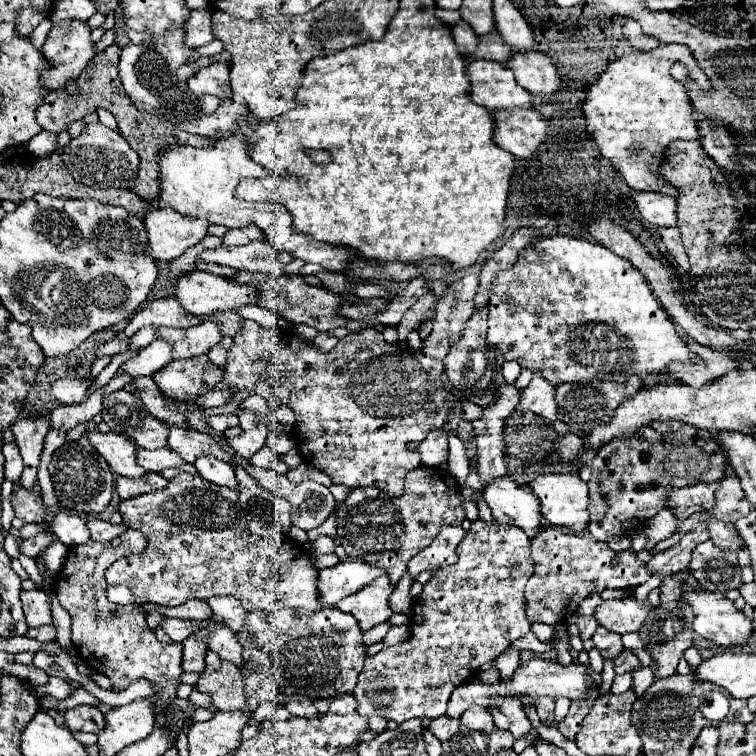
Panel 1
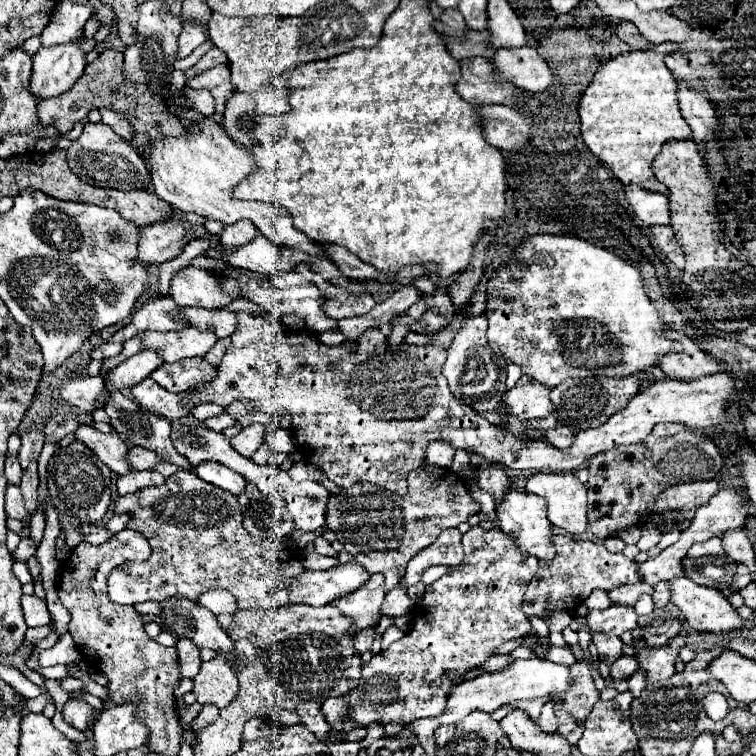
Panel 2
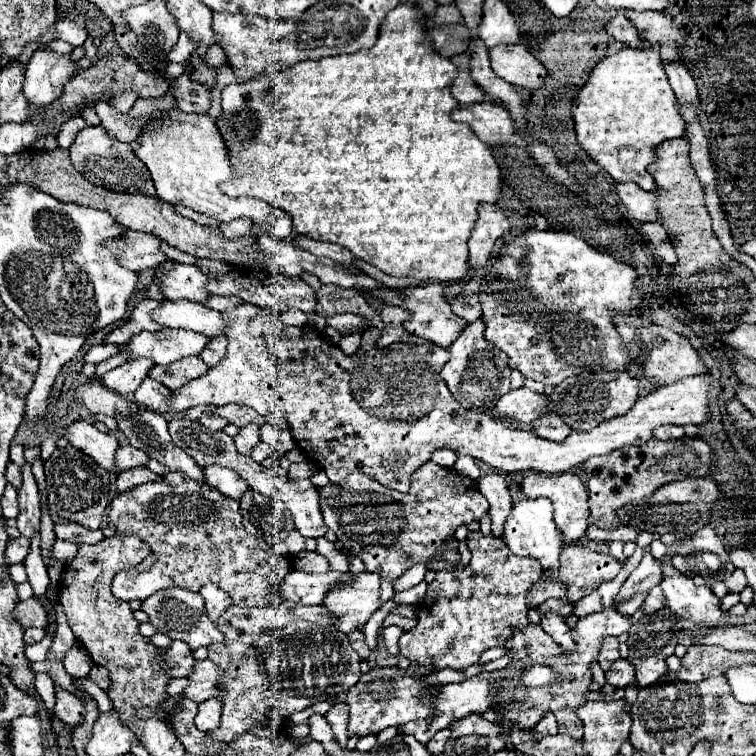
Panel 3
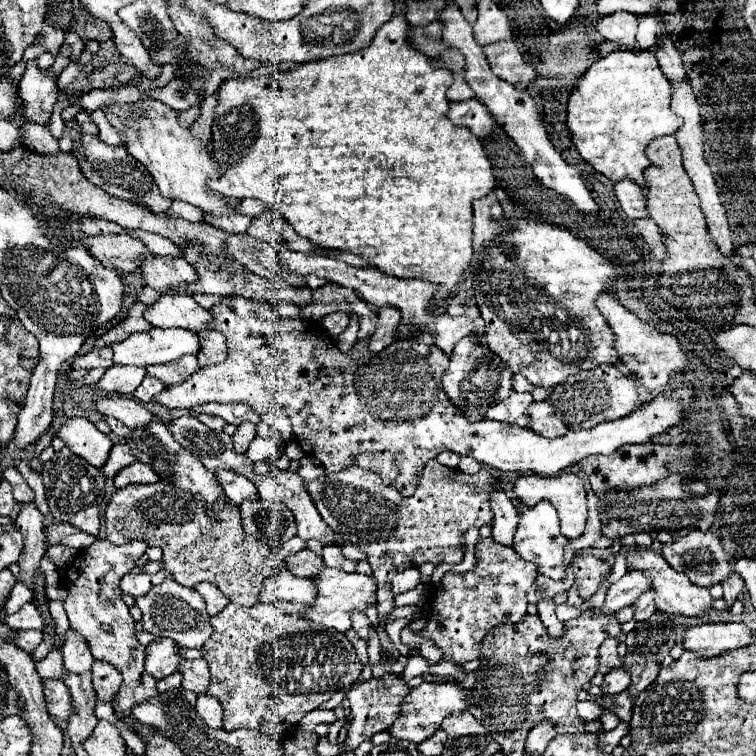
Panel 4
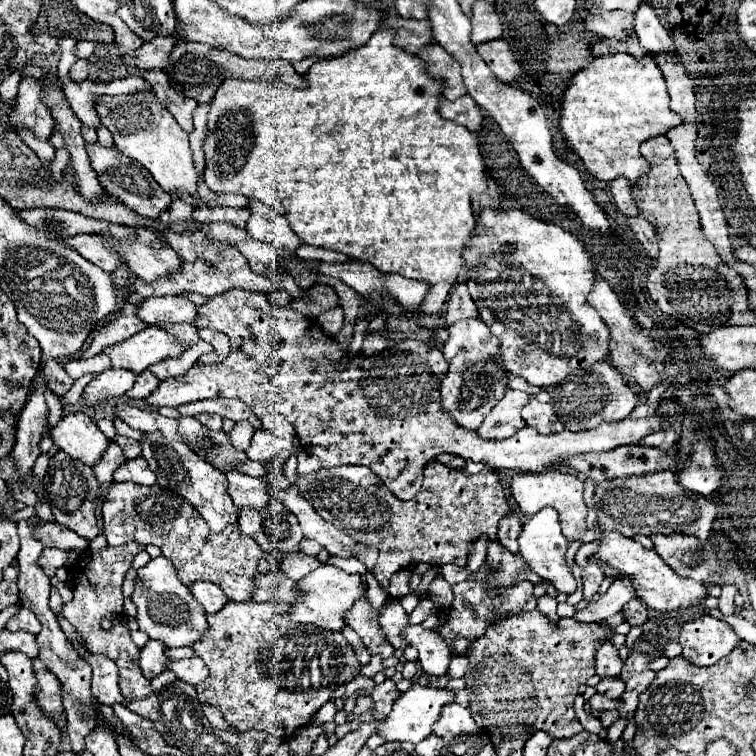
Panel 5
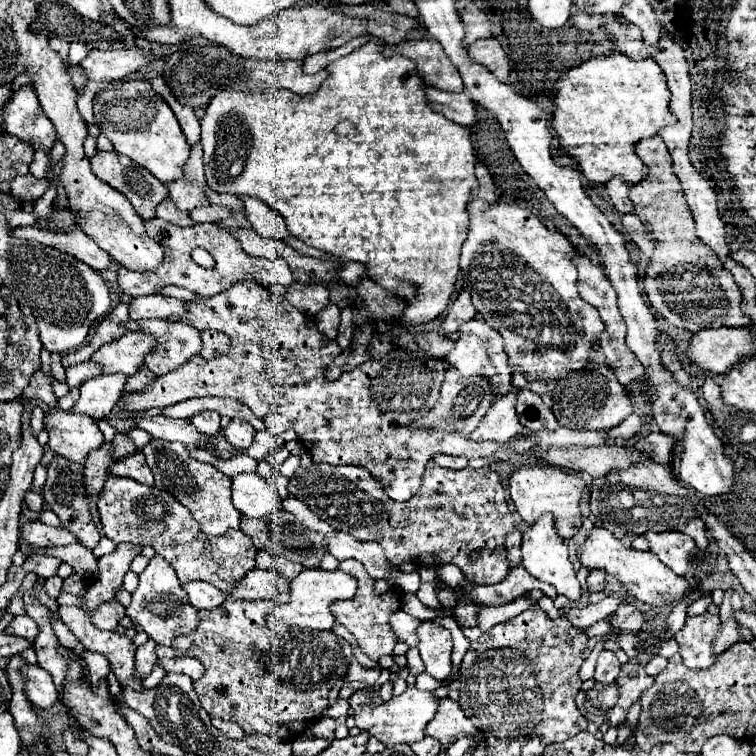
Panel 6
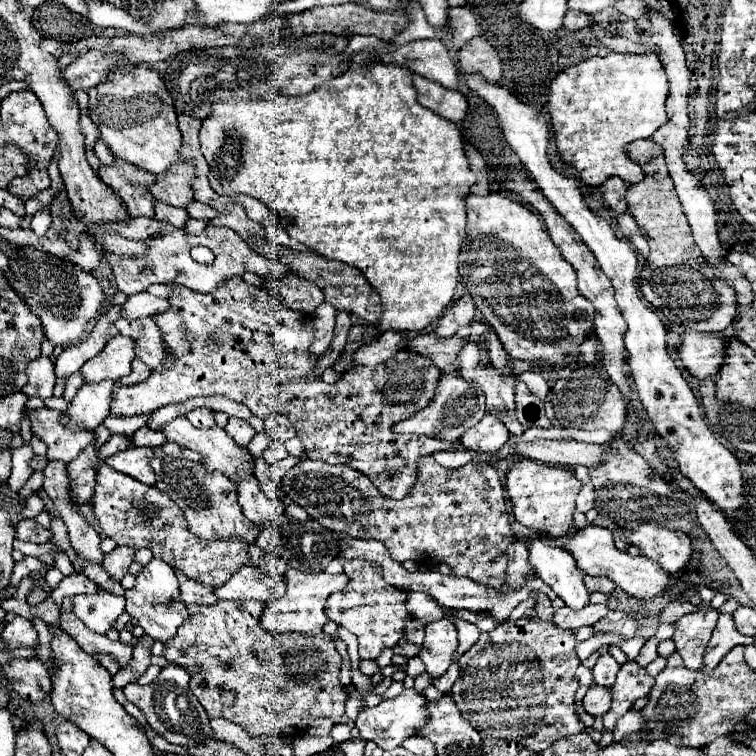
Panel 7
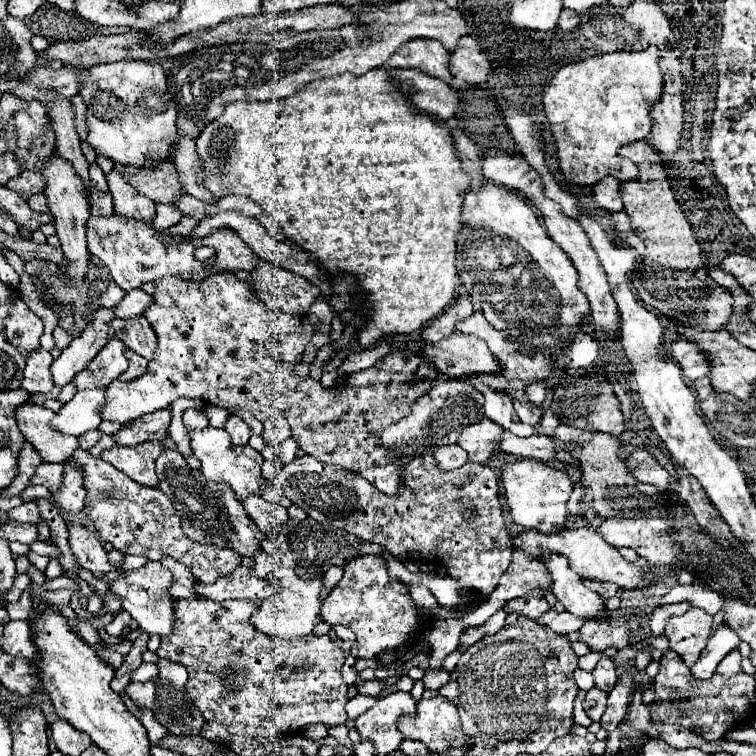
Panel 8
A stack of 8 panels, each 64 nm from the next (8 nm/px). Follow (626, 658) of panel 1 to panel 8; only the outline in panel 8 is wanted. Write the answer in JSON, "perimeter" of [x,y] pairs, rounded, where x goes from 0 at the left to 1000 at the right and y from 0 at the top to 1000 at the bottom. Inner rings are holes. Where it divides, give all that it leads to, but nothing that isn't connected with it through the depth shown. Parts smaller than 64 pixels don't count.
{"perimeter":[[[794,910],[778,913],[778,918],[775,918],[770,934],[772,934],[775,944],[778,944],[786,955],[794,955],[796,944],[799,944],[799,939],[802,939],[802,923],[804,923],[804,918],[796,915]]]}

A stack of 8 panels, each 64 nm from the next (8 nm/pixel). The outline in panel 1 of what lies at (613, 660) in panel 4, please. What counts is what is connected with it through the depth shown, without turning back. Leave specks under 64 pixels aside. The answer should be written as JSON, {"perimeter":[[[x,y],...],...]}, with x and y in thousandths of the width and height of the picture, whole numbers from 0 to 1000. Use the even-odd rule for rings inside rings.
{"perimeter":[[[791,828],[788,831],[788,836],[786,836],[786,841],[783,841],[783,849],[786,849],[786,854],[794,860],[794,865],[799,868],[799,870],[815,870],[820,862],[823,862],[823,847],[820,847],[820,839],[815,839],[815,836],[810,836],[810,833],[804,833],[802,828]]]}

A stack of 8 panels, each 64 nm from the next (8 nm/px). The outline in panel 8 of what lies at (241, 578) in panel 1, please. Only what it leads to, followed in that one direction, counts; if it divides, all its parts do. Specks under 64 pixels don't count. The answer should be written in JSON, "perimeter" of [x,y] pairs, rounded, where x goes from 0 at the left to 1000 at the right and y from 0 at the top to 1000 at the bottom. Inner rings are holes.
{"perimeter":[[[114,595],[98,598],[95,606],[108,614],[114,624],[114,680],[124,690],[138,717],[151,720],[151,725],[167,733],[188,733],[196,741],[225,735],[243,746],[267,772],[283,772],[288,765],[307,759],[317,749],[320,735],[304,722],[265,720],[251,714],[241,701],[241,688],[233,680],[228,661],[209,646],[196,646],[177,638],[148,614],[140,614],[135,606],[127,606]]]}

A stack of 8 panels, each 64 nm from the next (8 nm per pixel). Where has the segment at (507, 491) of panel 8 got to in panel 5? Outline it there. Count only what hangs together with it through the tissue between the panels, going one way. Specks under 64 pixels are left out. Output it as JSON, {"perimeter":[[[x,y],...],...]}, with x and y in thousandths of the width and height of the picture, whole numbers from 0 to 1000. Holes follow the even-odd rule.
{"perimeter":[[[728,619],[720,627],[683,627],[675,640],[677,656],[693,680],[706,680],[720,669],[730,669],[741,680],[743,706],[751,714],[765,714],[775,706],[775,680],[778,669],[772,664],[772,640],[759,627],[738,624]]]}

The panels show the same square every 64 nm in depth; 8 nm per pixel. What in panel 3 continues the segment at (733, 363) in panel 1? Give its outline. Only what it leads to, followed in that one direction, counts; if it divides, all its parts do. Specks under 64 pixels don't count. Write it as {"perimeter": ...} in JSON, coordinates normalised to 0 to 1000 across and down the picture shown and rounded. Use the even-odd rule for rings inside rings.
{"perimeter":[[[878,434],[876,447],[881,450],[881,455],[862,460],[849,484],[852,497],[862,500],[865,511],[889,508],[892,503],[899,503],[905,497],[937,492],[937,484],[931,481],[926,466],[913,455],[913,450],[884,434]]]}

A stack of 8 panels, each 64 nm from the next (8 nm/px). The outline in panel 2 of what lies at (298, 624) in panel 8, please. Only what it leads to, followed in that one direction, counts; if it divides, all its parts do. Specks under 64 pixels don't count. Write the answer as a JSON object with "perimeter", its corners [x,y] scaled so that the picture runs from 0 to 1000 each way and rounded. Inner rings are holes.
{"perimeter":[[[492,759],[489,767],[466,786],[458,786],[442,796],[444,804],[452,807],[455,815],[463,815],[471,825],[471,833],[487,831],[503,823],[503,807],[508,796],[508,762]]]}

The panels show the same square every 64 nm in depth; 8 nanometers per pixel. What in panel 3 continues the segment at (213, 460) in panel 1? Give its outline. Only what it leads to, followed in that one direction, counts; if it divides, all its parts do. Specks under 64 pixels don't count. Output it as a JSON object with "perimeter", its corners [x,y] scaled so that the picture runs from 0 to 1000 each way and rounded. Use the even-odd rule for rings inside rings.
{"perimeter":[[[280,614],[280,616],[272,616],[270,619],[270,635],[291,648],[294,653],[310,659],[310,661],[317,661],[317,656],[328,648],[328,640],[325,635],[320,635],[310,622],[304,619],[294,619],[288,614]]]}

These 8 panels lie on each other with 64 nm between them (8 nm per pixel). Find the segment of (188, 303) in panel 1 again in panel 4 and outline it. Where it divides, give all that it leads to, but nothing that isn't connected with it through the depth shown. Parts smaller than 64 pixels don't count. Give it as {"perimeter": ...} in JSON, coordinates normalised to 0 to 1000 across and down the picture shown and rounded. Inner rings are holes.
{"perimeter":[[[204,339],[204,344],[193,344],[193,349],[188,349],[188,362],[196,378],[201,378],[204,384],[209,384],[212,389],[251,389],[257,392],[257,386],[246,386],[243,378],[254,378],[262,373],[262,360],[241,341],[225,341],[225,339]]]}

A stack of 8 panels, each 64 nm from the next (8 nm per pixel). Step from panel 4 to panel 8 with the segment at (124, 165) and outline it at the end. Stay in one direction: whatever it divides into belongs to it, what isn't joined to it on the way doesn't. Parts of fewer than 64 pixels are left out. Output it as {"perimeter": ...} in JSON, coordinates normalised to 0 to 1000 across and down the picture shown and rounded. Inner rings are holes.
{"perimeter":[[[153,222],[140,230],[140,241],[146,249],[146,257],[151,262],[151,275],[156,283],[167,288],[180,288],[180,291],[204,291],[206,278],[204,267],[193,259],[188,259],[169,238],[169,230],[156,228]]]}

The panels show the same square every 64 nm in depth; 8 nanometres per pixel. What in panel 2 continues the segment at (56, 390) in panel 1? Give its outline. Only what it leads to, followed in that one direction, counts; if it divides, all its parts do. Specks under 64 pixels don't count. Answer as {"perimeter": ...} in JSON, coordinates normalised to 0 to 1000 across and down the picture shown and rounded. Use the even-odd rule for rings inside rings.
{"perimeter":[[[138,497],[101,500],[101,503],[87,503],[79,508],[82,529],[106,542],[122,542],[130,526],[132,532],[140,532],[143,524],[135,524],[135,519],[138,519]]]}

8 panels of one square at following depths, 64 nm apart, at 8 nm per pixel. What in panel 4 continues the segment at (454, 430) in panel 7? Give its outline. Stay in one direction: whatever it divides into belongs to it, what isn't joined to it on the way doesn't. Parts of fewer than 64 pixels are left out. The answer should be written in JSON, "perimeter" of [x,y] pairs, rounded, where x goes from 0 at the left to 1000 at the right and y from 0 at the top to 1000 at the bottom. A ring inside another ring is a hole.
{"perimeter":[[[614,444],[595,468],[595,484],[585,495],[585,508],[595,529],[601,529],[622,556],[635,556],[651,534],[667,529],[677,519],[677,492],[659,468],[648,466],[646,458],[627,452],[627,444]]]}

